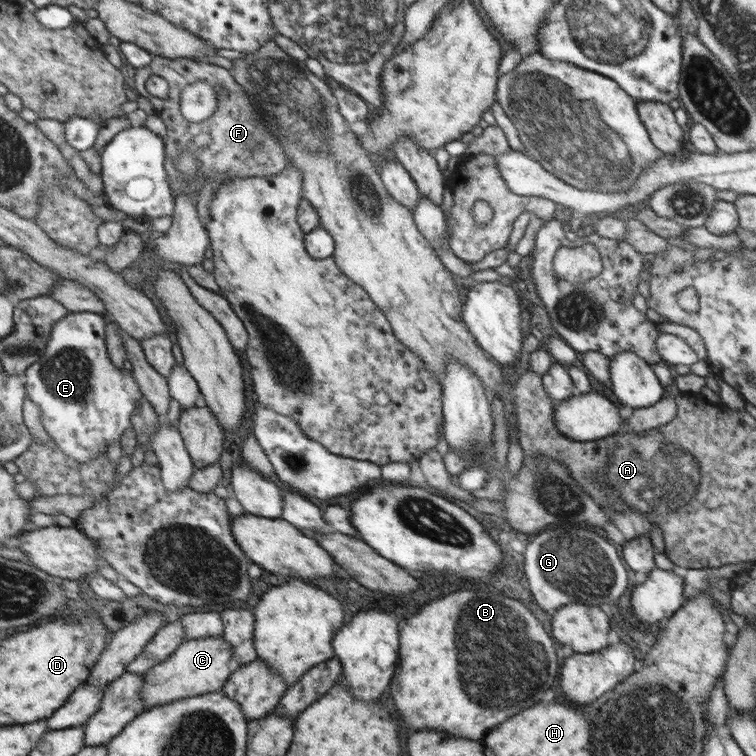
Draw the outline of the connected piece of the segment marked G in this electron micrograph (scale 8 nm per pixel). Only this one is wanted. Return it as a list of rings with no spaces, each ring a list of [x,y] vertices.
[[[550,530],[536,536],[524,553],[524,570],[538,606],[554,612],[565,604],[600,605],[620,598],[628,588],[628,572],[613,543],[596,530]]]

